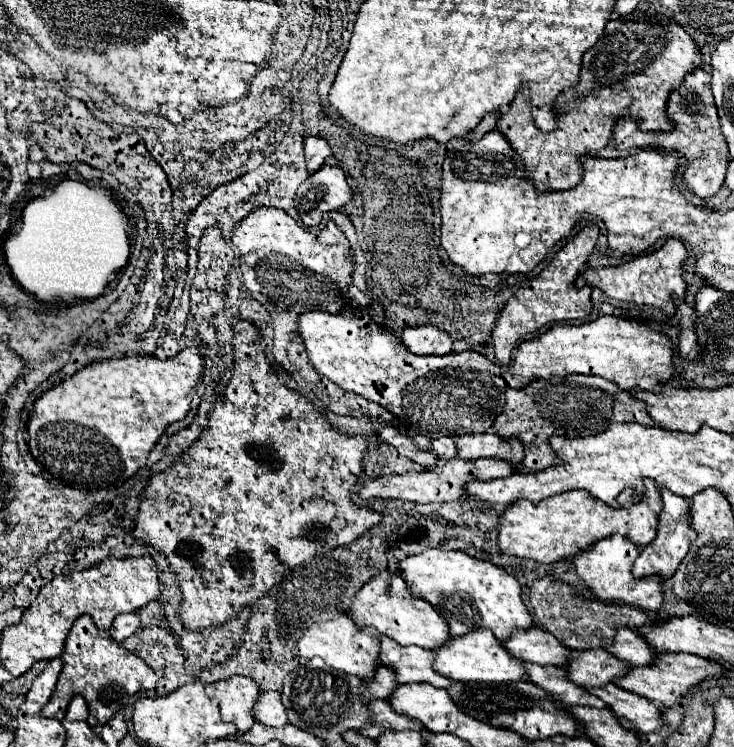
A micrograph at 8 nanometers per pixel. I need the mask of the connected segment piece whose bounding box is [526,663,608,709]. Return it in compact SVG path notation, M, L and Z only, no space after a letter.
M526 663L526 669L532 683L536 683L538 687L544 687L556 701L564 705L592 705L598 709L608 707L598 697L582 689L580 685L572 683L566 675L566 667L554 667L554 665L540 667L534 663Z

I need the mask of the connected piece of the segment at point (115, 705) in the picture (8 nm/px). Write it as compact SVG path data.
M82 615L74 621L74 625L66 637L62 661L64 661L64 669L58 677L52 699L42 707L42 715L62 721L72 697L80 695L88 703L90 727L94 731L98 731L104 723L108 723L108 719L112 719L112 715L122 711L128 705L130 697L134 697L136 693L142 693L142 691L152 691L158 681L154 671L140 657L136 657L134 653L124 649L114 639L104 637L102 631L94 625L90 615Z

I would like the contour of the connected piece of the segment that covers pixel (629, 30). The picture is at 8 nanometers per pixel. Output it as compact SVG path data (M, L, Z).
M650 5L650 7L646 7L646 11L632 11L626 17L610 19L604 33L596 41L596 45L584 53L578 85L564 89L560 93L560 105L556 105L556 109L554 109L556 111L556 125L558 125L556 131L542 133L534 127L529 89L526 83L523 83L520 93L516 93L514 101L510 104L510 109L506 113L502 113L498 119L496 129L508 139L512 149L524 159L524 165L526 165L524 175L526 175L526 179L530 179L534 183L534 189L538 193L572 189L582 177L582 169L578 165L578 159L584 153L594 153L594 151L608 145L610 129L614 125L612 121L616 121L618 117L636 119L636 123L642 131L670 131L672 123L666 117L668 91L672 87L680 85L684 75L700 65L702 65L702 55L700 55L692 35L672 19L672 13L666 7L652 7Z

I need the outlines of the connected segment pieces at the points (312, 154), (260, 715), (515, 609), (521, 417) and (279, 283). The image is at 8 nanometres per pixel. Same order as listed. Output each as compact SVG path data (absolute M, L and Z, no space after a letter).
M306 137L304 139L304 159L306 159L306 167L308 173L316 173L324 161L332 155L332 149L328 147L328 143L320 137Z
M264 691L260 693L256 701L256 711L254 711L256 721L272 727L284 727L288 725L288 715L284 711L282 695L278 691Z
M428 549L406 557L404 563L400 563L400 569L412 595L432 603L432 607L436 607L436 611L448 621L452 637L486 627L500 641L508 641L514 629L532 627L532 617L520 597L520 583L490 561L474 559L462 551Z
M566 375L550 379L534 379L524 389L506 391L504 410L494 421L494 431L506 439L516 437L524 443L524 467L526 471L540 471L556 463L556 457L548 445L548 437L588 437L606 431L612 423L642 423L652 425L646 413L646 405L634 399L628 391L618 389L614 383L592 375Z
M256 207L252 215L246 215L234 229L232 229L232 243L240 249L240 269L244 285L254 293L260 291L270 301L274 301L284 311L292 311L296 315L306 311L328 311L340 313L348 289L352 285L352 255L346 235L336 227L336 223L328 221L326 227L318 231L306 231L298 227L298 223L286 213L278 211L276 207Z

